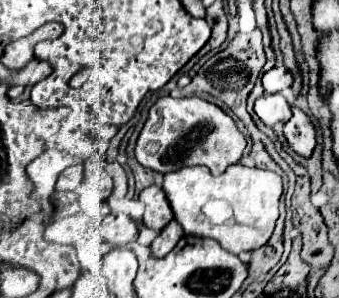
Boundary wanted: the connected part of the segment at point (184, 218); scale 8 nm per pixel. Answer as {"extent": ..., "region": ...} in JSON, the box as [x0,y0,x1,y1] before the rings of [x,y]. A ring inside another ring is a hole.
{"extent":[161,163,283,255],"region":[[[241,163],[227,167],[225,173],[217,177],[211,175],[207,167],[185,167],[183,171],[177,169],[163,175],[161,187],[185,235],[211,237],[225,251],[235,255],[239,255],[241,251],[253,251],[257,247],[263,247],[269,241],[275,221],[279,217],[279,197],[283,193],[283,183],[277,173],[257,167],[245,167]],[[211,199],[223,199],[233,207],[233,217],[227,219],[223,225],[209,223],[209,219],[201,211],[201,207]]]}

